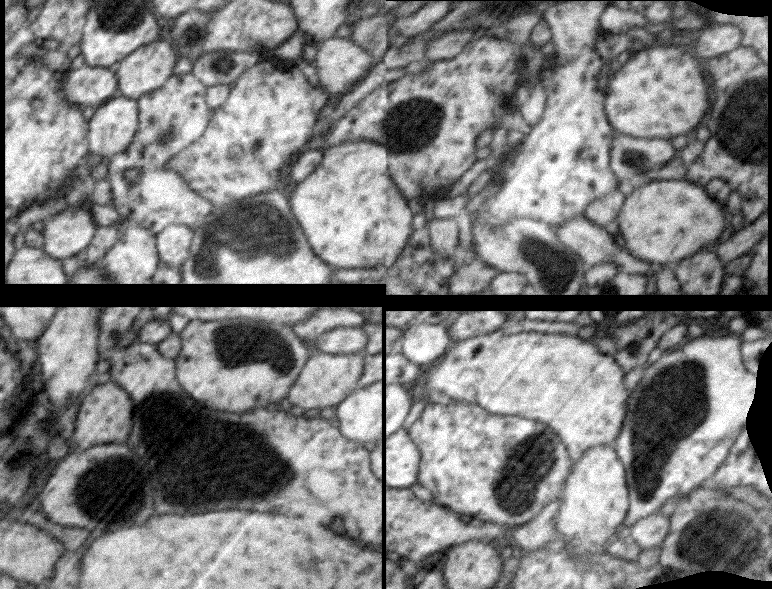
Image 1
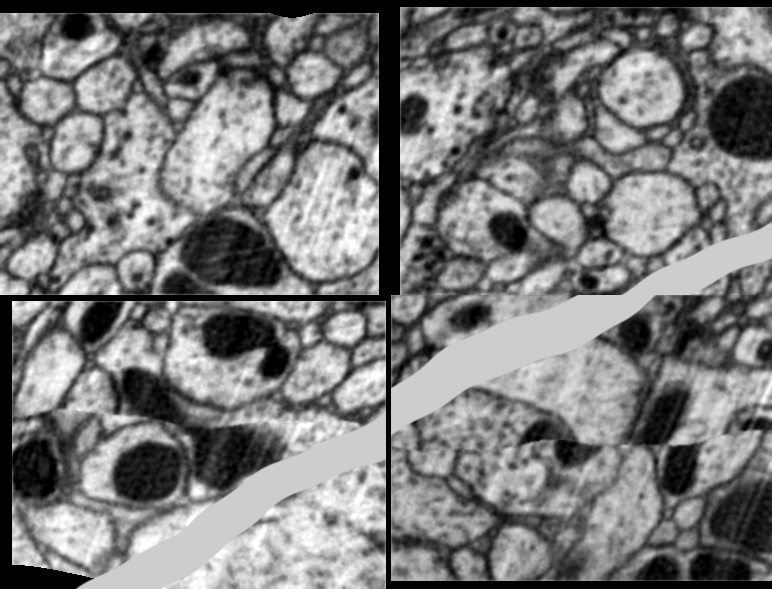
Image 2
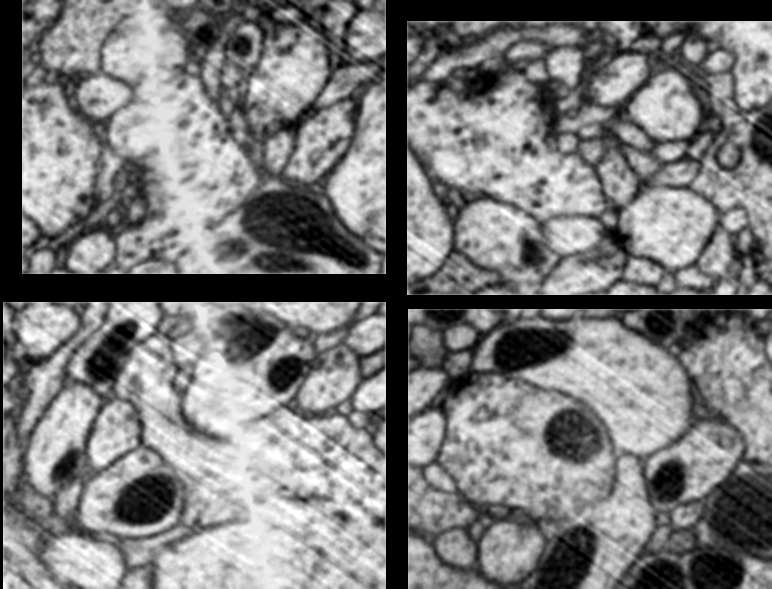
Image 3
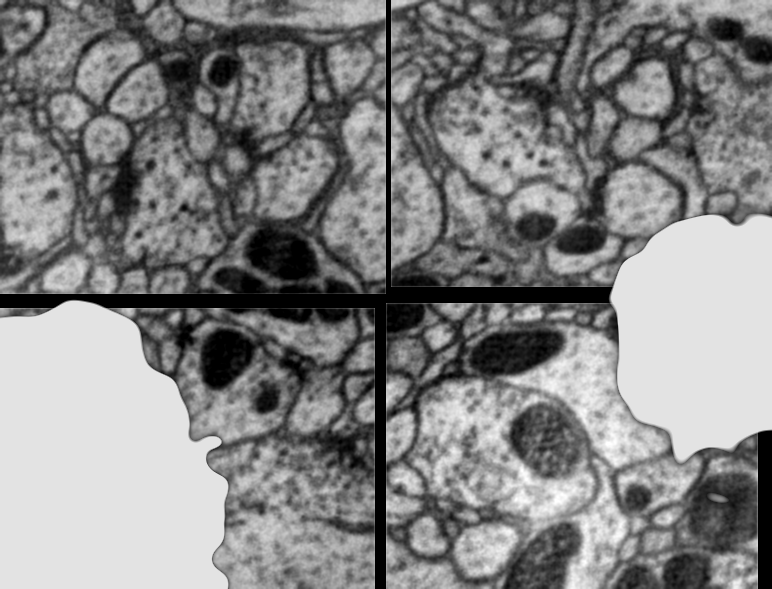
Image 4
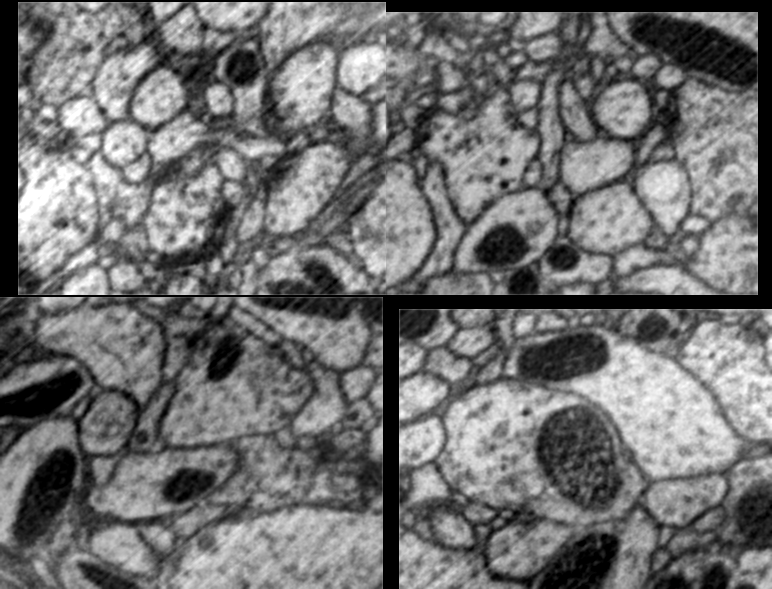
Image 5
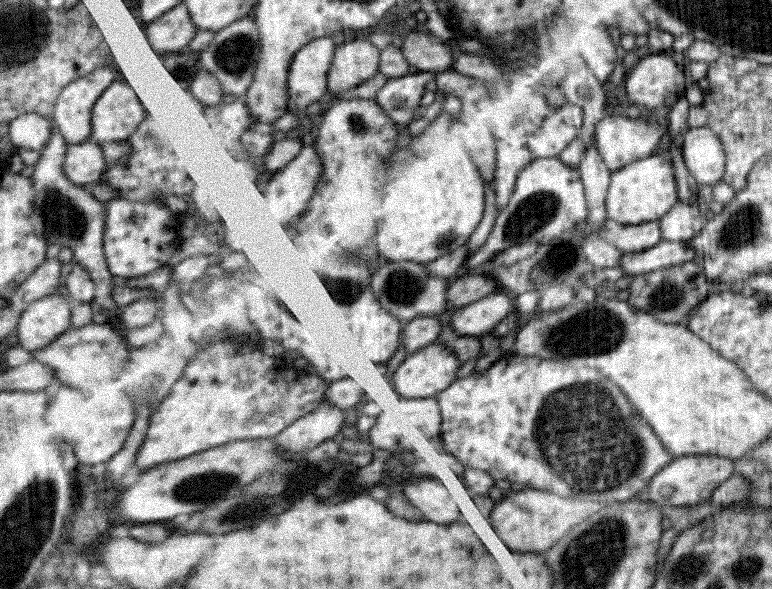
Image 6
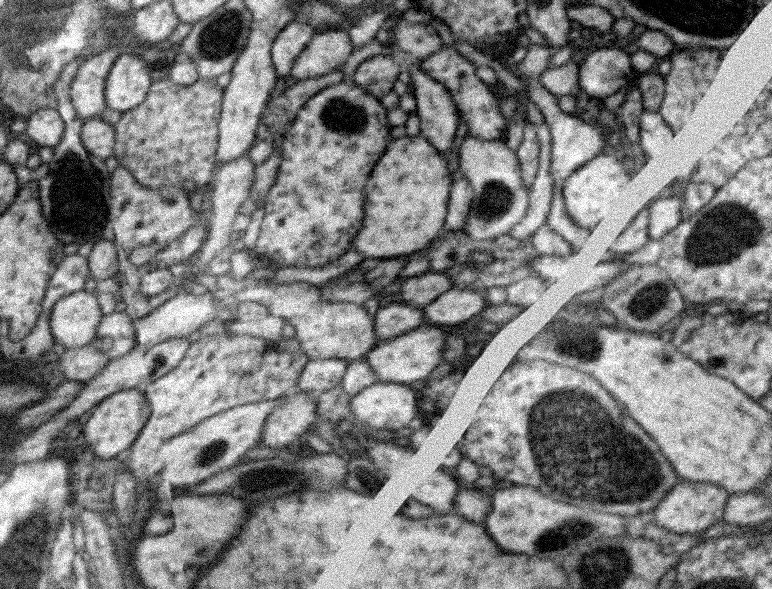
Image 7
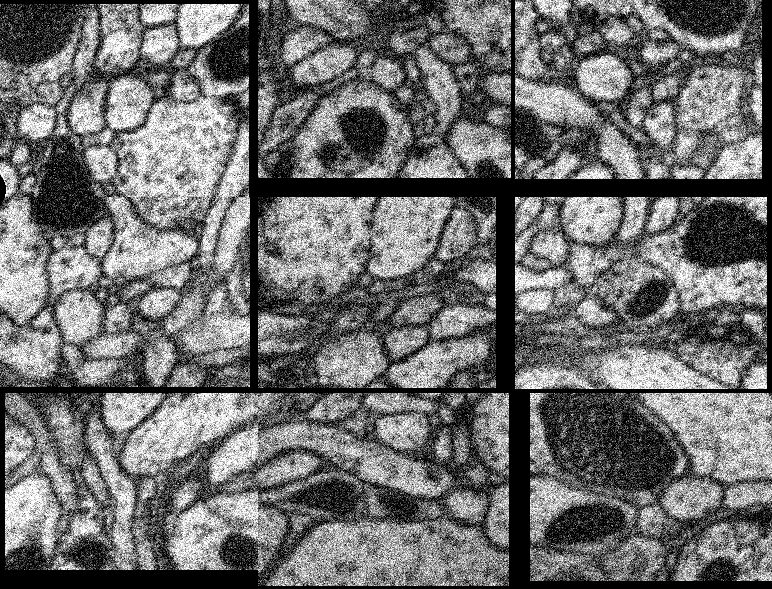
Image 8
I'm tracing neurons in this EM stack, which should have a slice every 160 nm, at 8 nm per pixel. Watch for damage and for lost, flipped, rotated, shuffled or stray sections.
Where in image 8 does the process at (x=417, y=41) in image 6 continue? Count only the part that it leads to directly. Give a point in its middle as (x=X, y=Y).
(x=449, y=46)

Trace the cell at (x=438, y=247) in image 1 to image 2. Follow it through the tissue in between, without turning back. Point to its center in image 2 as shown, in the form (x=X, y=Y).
(x=425, y=212)

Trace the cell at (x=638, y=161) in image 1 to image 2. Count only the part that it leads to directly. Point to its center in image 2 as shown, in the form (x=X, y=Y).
(x=613, y=134)

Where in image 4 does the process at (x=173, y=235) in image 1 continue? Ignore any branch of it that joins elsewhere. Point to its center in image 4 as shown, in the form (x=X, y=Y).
(x=169, y=283)

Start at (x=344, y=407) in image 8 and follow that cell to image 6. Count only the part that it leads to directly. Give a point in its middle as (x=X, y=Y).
(x=347, y=393)

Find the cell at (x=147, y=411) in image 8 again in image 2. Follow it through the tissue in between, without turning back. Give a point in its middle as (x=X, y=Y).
(x=93, y=401)

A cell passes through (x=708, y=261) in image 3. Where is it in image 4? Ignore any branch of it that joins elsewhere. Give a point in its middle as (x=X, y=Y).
(x=680, y=166)

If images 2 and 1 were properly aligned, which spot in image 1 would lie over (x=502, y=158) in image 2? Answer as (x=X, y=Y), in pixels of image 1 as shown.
(x=514, y=169)

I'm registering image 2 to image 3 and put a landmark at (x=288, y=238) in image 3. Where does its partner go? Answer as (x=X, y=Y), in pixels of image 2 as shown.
(x=238, y=274)

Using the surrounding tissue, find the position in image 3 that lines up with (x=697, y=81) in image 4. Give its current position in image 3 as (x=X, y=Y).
(x=711, y=99)

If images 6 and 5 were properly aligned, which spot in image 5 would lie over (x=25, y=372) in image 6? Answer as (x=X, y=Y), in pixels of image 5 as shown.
(x=52, y=353)

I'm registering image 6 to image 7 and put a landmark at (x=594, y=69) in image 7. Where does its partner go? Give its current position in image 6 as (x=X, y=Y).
(x=636, y=78)

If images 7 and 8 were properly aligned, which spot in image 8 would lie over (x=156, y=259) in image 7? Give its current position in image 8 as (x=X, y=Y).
(x=161, y=271)

